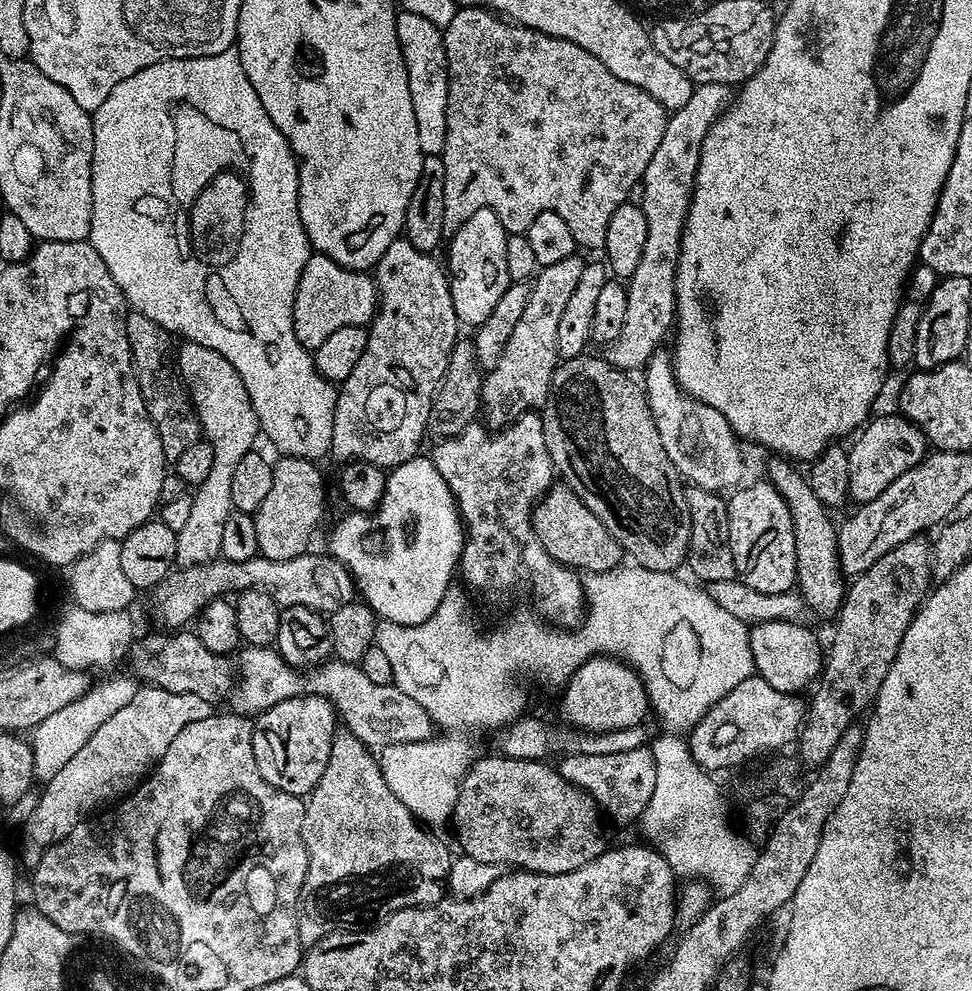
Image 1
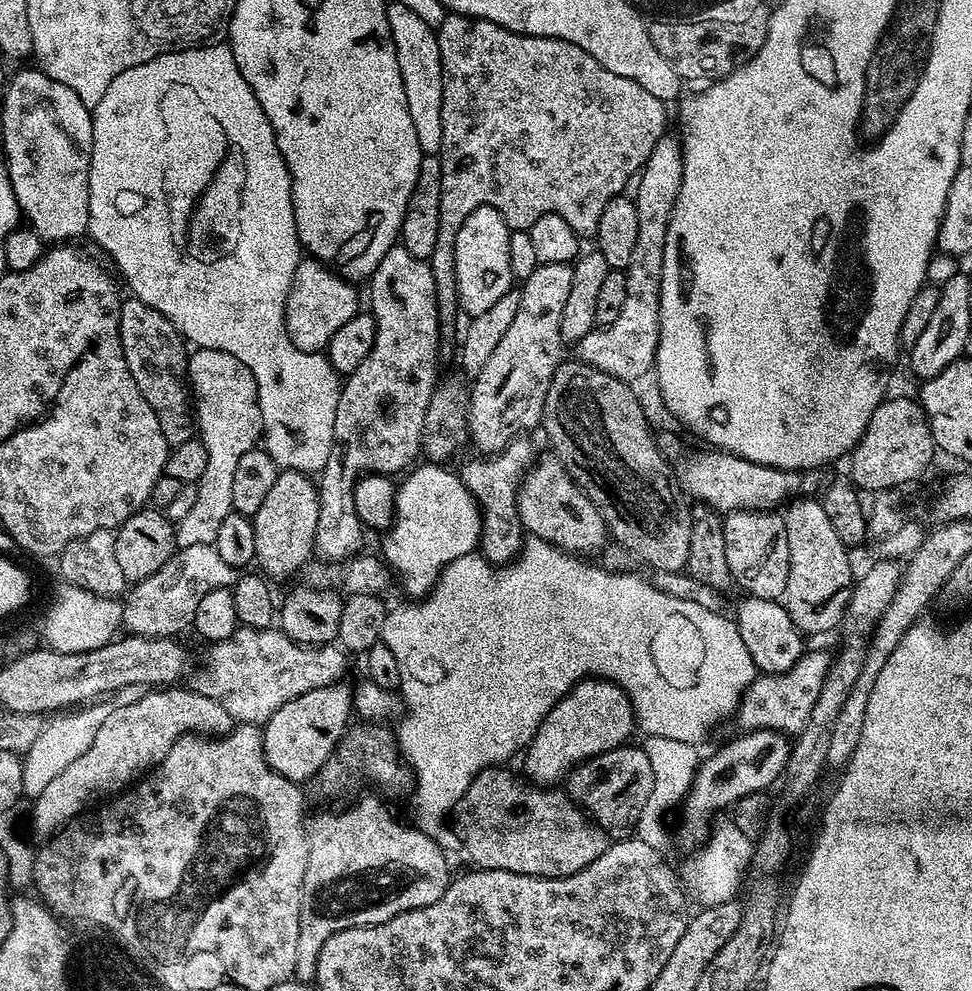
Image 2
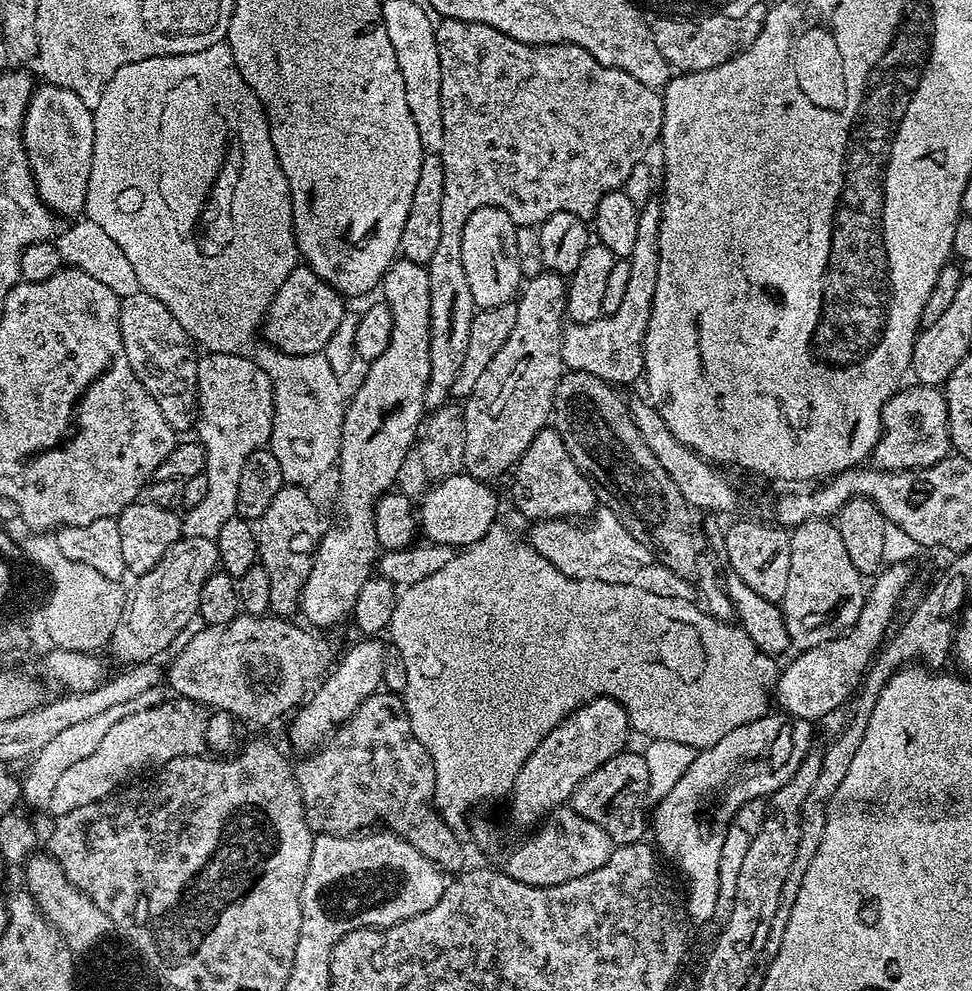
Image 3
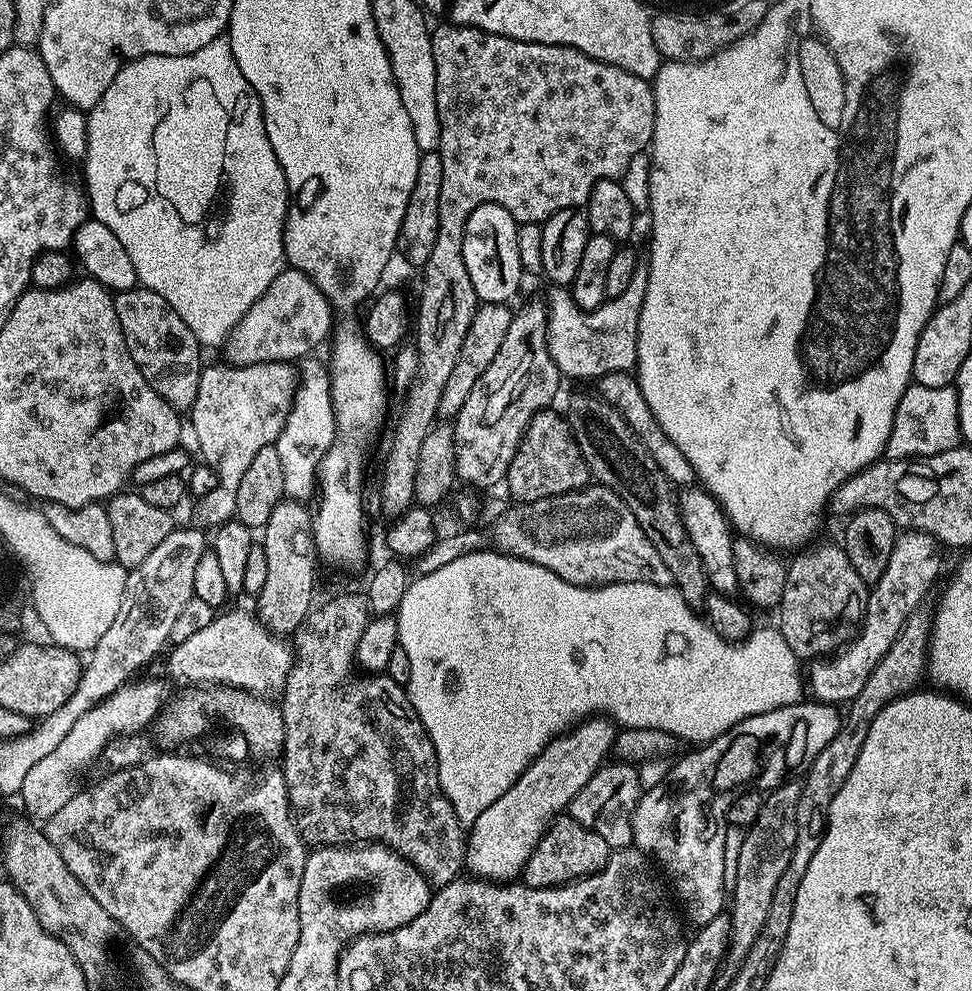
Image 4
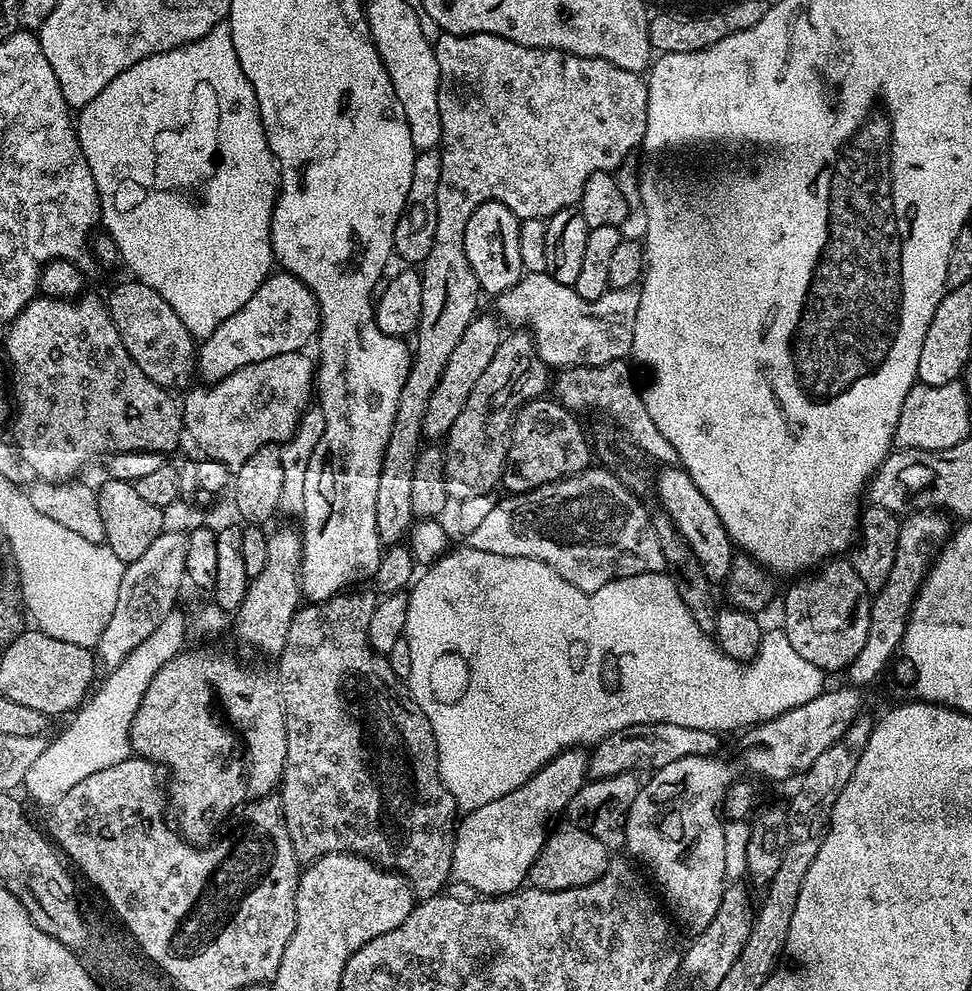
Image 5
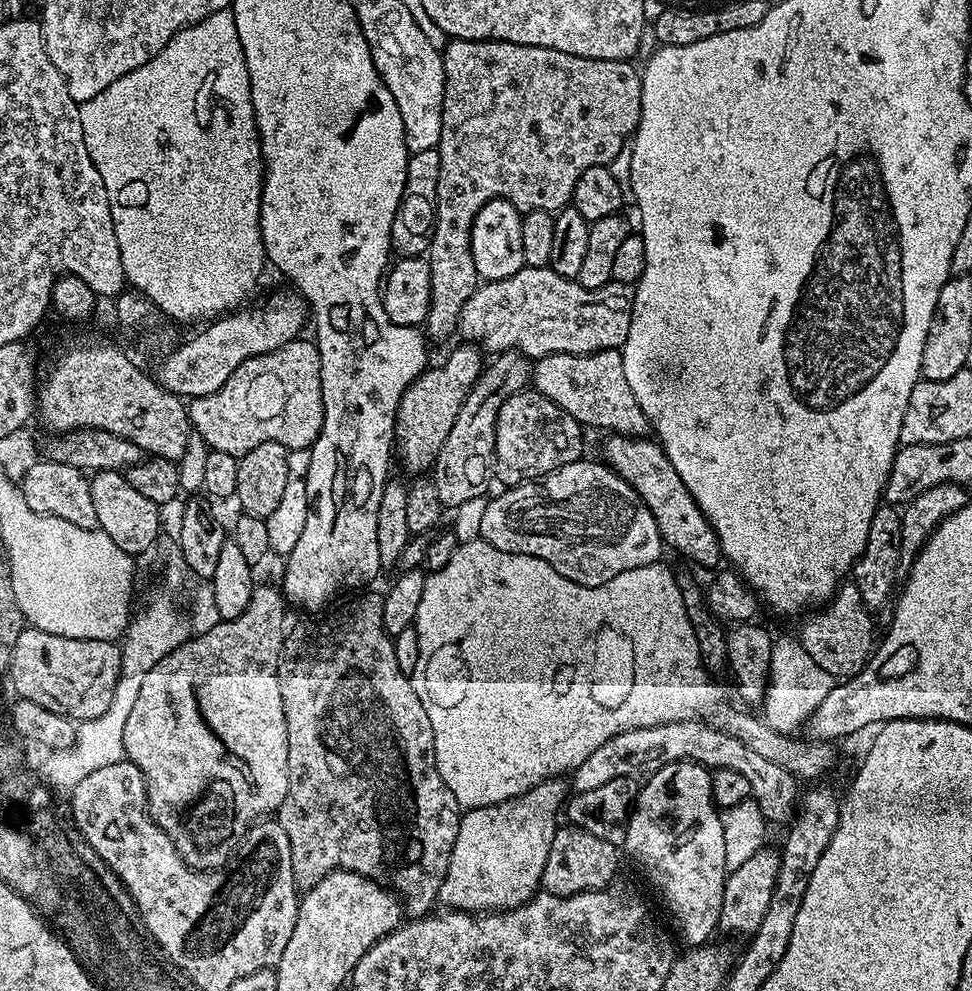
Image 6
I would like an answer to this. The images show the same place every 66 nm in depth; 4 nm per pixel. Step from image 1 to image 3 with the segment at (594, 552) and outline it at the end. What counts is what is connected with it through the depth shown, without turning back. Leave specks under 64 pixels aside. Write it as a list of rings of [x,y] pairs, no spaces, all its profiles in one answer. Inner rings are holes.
[[[551,426],[543,428],[534,442],[526,446],[522,458],[516,461],[511,476],[512,500],[522,515],[529,516],[529,521],[588,518],[598,507],[597,489],[578,470],[578,466],[574,466],[574,458],[570,458],[566,442],[562,442],[562,438]]]

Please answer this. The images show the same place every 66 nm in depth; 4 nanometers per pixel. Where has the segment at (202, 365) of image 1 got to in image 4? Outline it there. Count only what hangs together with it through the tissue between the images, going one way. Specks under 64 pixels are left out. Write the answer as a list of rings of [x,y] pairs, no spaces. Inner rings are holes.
[[[227,362],[212,364],[203,369],[198,382],[198,398],[194,398],[194,406],[190,409],[192,416],[192,432],[196,435],[196,444],[200,447],[203,463],[209,464],[216,475],[216,485],[210,494],[199,497],[196,503],[195,523],[204,530],[215,530],[236,515],[236,495],[238,482],[242,482],[242,474],[250,466],[254,454],[266,446],[275,444],[278,434],[282,434],[282,426],[288,417],[292,405],[294,391],[294,372],[287,363],[283,364],[251,364],[238,366]]]

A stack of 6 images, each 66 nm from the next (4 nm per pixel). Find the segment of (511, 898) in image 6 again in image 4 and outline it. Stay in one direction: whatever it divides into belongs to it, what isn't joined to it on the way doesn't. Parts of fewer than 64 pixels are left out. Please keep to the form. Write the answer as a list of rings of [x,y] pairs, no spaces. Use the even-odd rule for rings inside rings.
[[[601,715],[593,716],[586,720],[581,720],[575,728],[570,728],[560,736],[555,736],[545,748],[540,751],[540,756],[534,758],[534,762],[524,771],[518,778],[518,782],[514,782],[514,786],[510,786],[510,790],[506,790],[506,794],[502,794],[502,798],[498,798],[498,802],[494,802],[494,806],[486,806],[486,810],[482,810],[482,814],[478,814],[476,821],[470,826],[470,831],[466,836],[466,868],[473,877],[483,878],[486,880],[494,880],[497,882],[512,882],[523,873],[526,862],[530,858],[530,854],[534,854],[534,850],[538,846],[538,842],[548,832],[548,827],[552,825],[553,820],[561,815],[567,809],[568,803],[574,798],[574,794],[578,794],[578,790],[582,790],[582,786],[586,786],[586,782],[590,782],[590,778],[594,778],[594,774],[609,759],[610,753],[613,751],[613,744],[618,733],[618,728],[611,719]]]

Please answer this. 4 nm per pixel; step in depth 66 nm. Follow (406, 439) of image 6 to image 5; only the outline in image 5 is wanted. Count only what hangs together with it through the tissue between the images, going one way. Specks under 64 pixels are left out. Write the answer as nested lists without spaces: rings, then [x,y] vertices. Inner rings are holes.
[[[478,314],[472,319],[470,326],[462,330],[462,339],[458,346],[454,346],[450,362],[446,362],[446,370],[442,370],[442,378],[438,378],[438,386],[434,386],[430,402],[426,402],[426,414],[422,414],[421,426],[425,441],[436,442],[447,437],[450,426],[454,426],[454,418],[462,414],[462,406],[466,406],[466,398],[470,398],[470,390],[474,390],[478,378],[482,378],[486,366],[490,366],[490,358],[494,358],[498,350],[502,339],[500,328],[502,329],[501,321],[495,315]]]

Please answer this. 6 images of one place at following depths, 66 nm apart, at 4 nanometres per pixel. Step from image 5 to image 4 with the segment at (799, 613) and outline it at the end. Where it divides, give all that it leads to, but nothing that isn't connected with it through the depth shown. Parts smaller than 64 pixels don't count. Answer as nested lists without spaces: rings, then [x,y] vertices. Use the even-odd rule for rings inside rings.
[[[820,543],[793,555],[796,557],[787,565],[786,590],[778,609],[782,638],[786,638],[786,646],[804,662],[827,657],[843,648],[860,631],[868,601],[869,585],[858,578],[858,570],[850,566],[843,547],[839,543]]]

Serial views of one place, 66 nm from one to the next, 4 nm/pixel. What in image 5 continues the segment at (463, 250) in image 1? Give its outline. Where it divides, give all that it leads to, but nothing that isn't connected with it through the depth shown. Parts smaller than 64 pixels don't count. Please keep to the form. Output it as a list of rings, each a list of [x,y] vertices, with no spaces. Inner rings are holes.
[[[488,200],[466,222],[466,258],[470,258],[470,270],[478,278],[481,293],[489,297],[501,296],[510,286],[514,286],[525,275],[522,254],[518,246],[519,218],[499,200]]]

